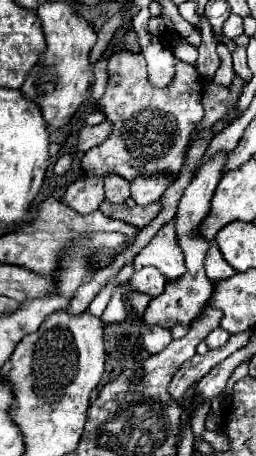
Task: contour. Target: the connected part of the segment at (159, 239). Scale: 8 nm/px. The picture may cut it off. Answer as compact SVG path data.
M173 222L165 224L157 236L135 256L135 270L145 266L155 266L167 280L175 280L187 272L183 262L183 252L175 242Z

